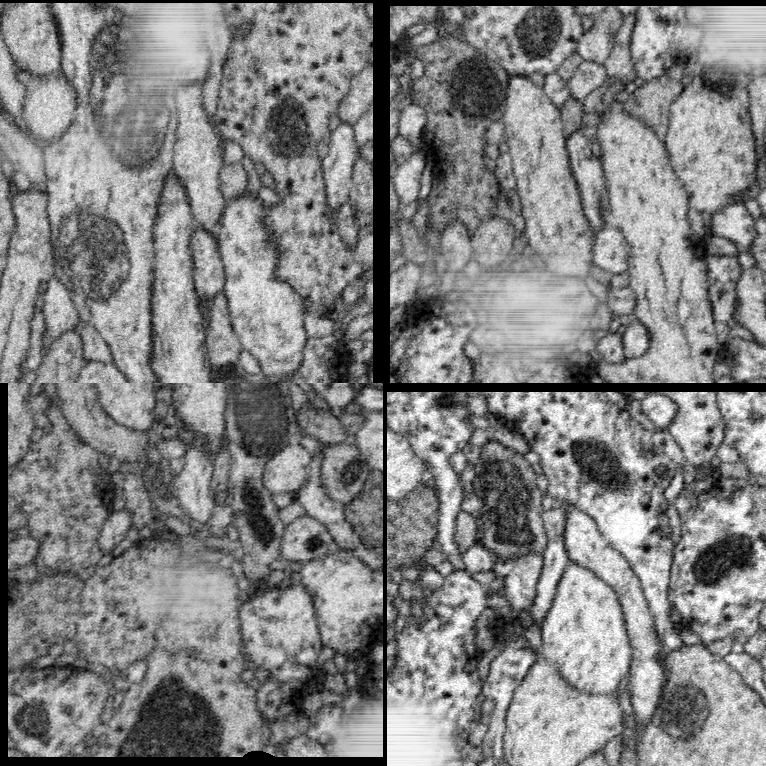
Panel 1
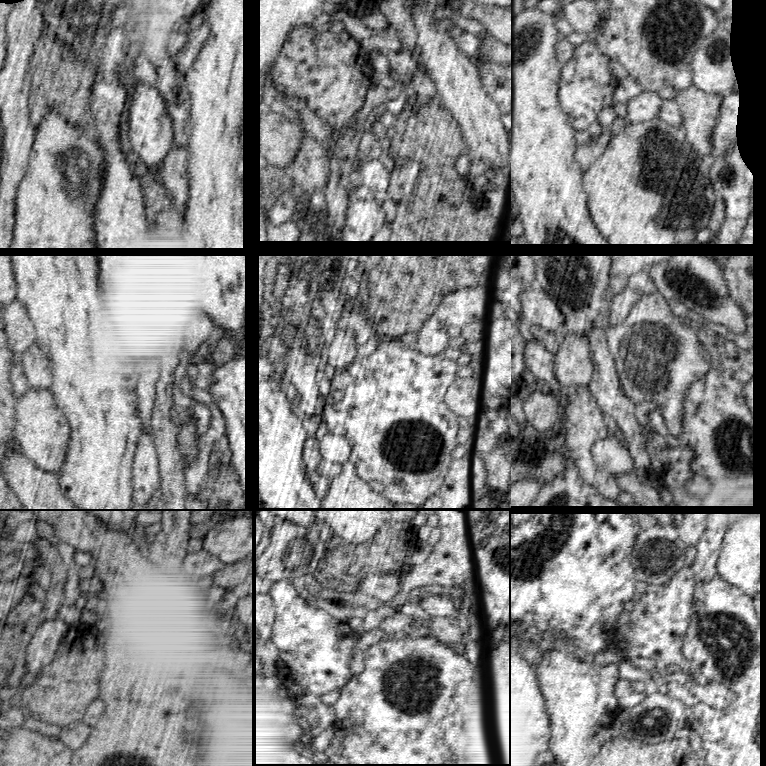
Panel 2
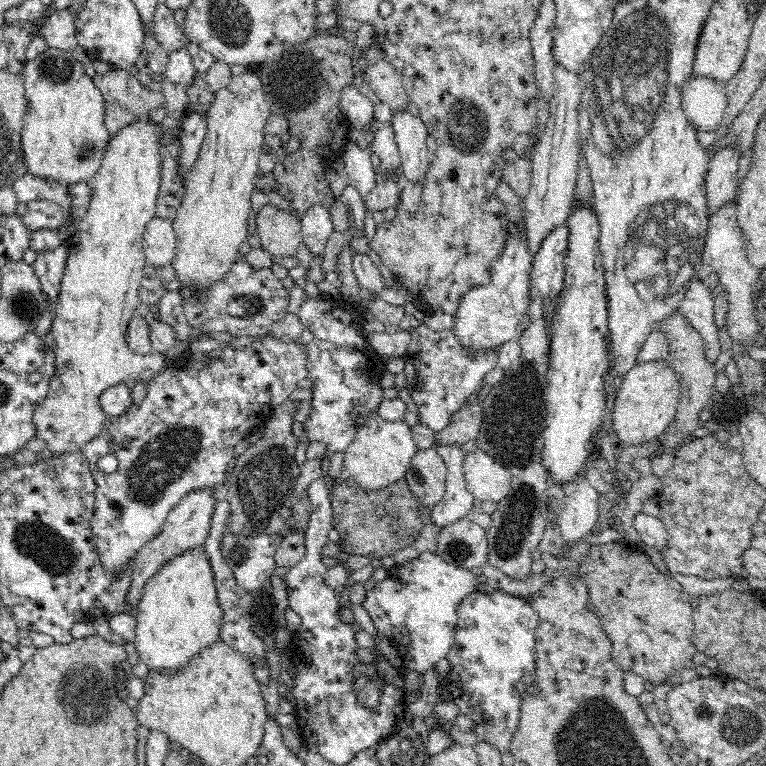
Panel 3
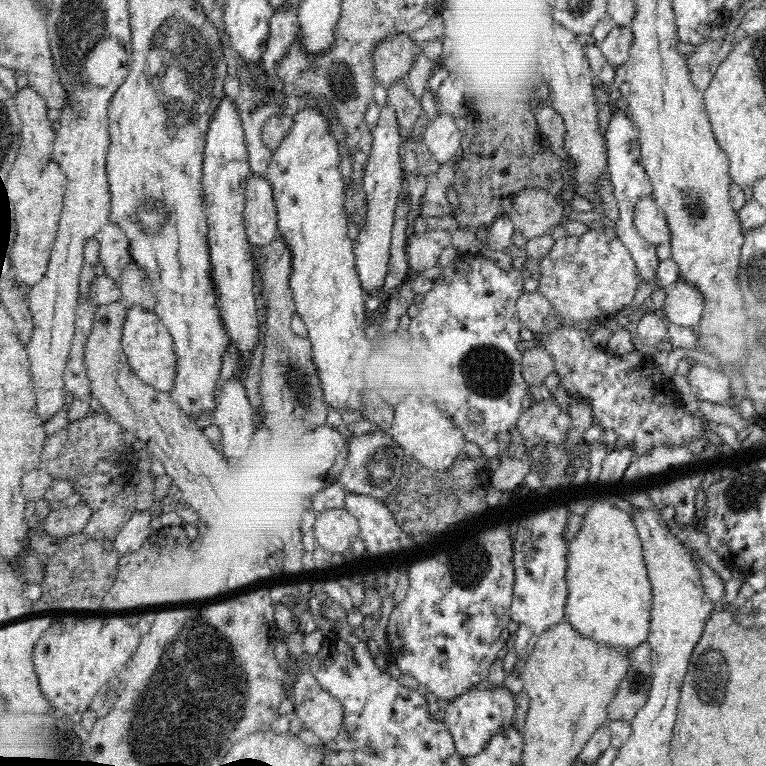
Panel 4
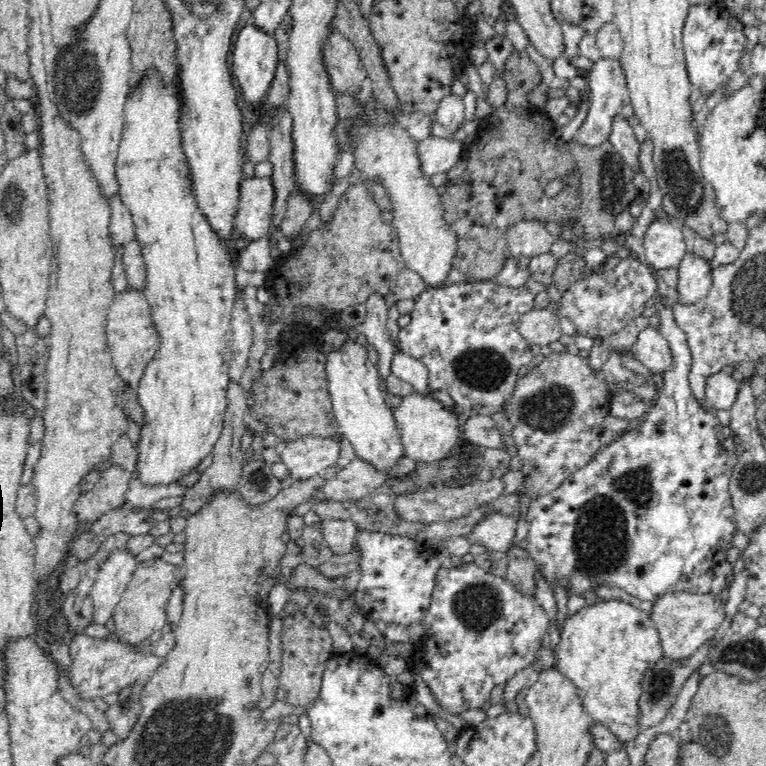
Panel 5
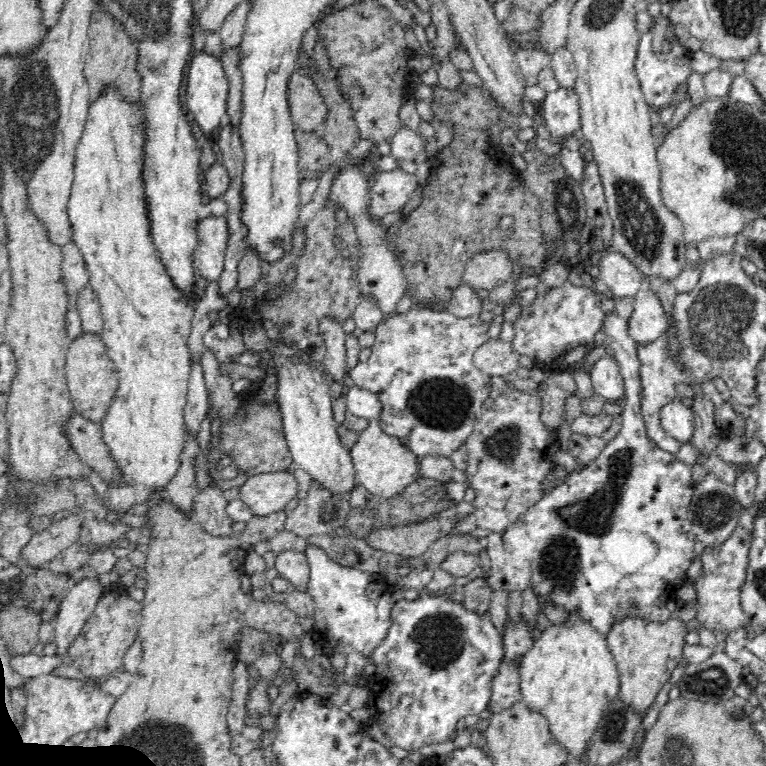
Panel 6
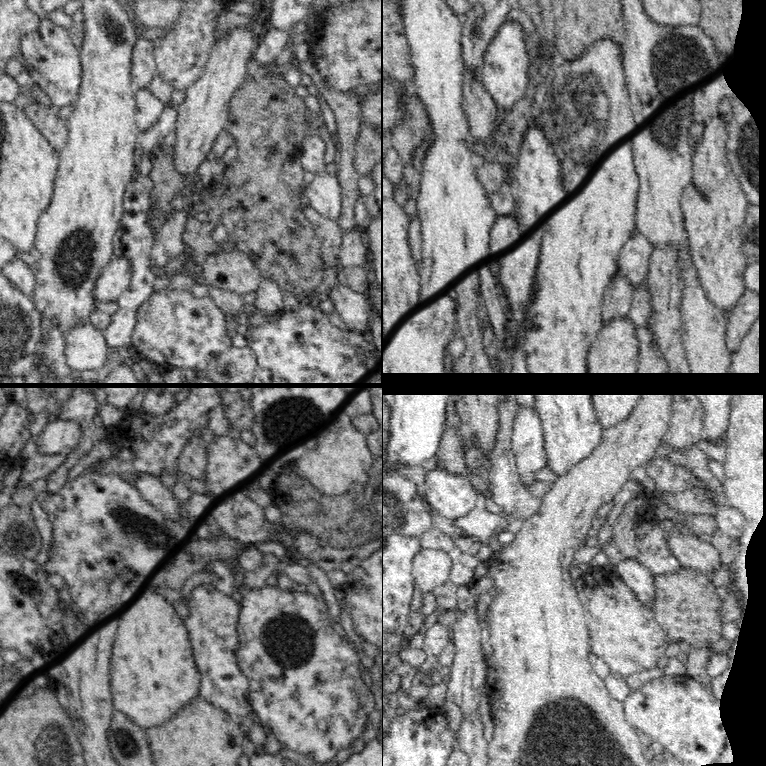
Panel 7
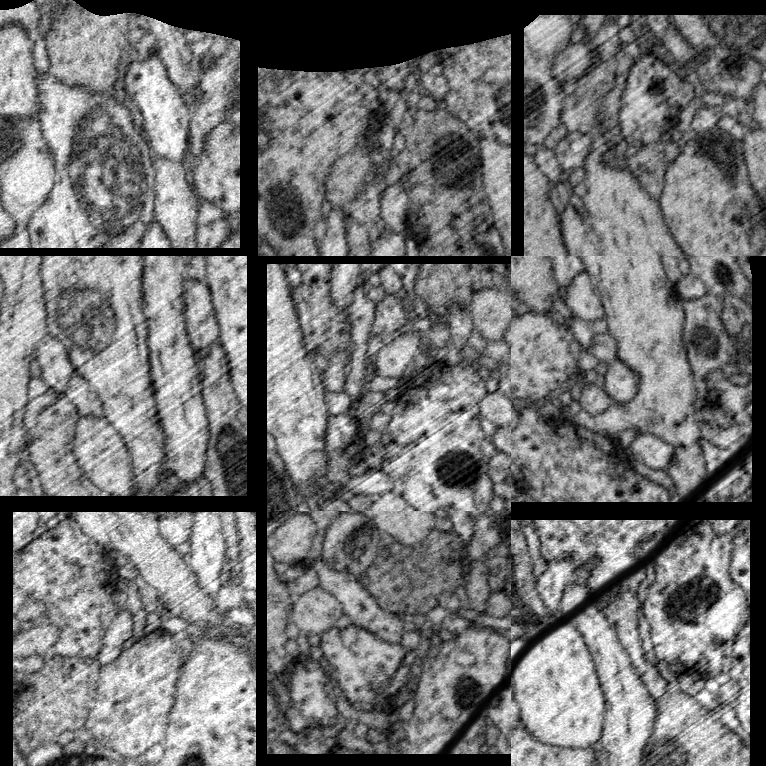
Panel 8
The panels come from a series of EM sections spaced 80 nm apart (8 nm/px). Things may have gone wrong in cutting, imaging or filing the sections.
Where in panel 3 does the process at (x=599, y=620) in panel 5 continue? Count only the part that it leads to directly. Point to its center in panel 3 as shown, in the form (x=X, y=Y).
(x=178, y=615)

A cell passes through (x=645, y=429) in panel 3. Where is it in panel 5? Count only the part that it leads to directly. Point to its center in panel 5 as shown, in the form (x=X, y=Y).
(x=132, y=337)

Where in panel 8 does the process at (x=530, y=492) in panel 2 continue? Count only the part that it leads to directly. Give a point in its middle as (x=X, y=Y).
(x=551, y=585)

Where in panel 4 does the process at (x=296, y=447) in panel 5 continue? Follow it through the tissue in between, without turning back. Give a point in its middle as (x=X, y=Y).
(x=313, y=455)

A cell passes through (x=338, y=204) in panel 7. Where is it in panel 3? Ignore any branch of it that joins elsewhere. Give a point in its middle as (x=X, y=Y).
(x=360, y=175)

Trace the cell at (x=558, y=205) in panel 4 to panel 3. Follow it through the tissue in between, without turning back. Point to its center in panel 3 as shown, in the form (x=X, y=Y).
(x=279, y=234)

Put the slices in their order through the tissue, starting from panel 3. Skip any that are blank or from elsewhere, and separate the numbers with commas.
3, 1, 8, 4, 7, 2, 6, 5

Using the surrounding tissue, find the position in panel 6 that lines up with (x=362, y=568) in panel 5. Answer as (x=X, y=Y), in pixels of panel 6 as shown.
(x=321, y=605)

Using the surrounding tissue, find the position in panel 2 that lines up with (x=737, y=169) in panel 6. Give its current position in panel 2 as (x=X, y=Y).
(x=665, y=200)

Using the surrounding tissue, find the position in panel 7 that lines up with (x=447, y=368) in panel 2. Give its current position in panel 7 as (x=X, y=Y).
(x=253, y=341)

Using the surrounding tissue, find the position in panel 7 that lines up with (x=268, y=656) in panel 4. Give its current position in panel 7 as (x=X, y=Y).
(x=495, y=728)

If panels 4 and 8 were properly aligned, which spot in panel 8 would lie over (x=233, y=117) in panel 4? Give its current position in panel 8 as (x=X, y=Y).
(x=160, y=227)

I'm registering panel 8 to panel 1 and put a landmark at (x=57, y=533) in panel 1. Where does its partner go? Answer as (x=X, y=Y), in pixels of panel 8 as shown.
(x=67, y=622)

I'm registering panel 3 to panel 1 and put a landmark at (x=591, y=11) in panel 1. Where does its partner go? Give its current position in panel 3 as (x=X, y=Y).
(x=180, y=5)

